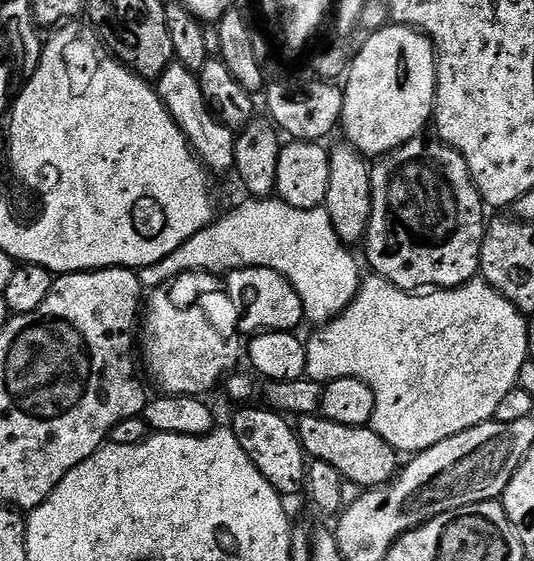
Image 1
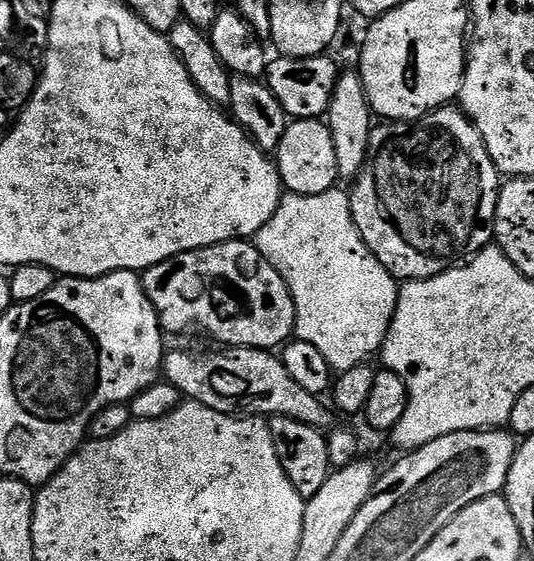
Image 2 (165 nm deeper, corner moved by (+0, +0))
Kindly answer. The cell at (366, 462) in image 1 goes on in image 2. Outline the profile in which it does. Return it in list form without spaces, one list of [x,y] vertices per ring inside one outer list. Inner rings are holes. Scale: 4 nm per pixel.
[[[225,347],[216,351],[220,352],[212,352],[209,356],[169,351],[164,357],[163,379],[175,386],[181,397],[197,400],[199,404],[210,406],[210,410],[257,418],[285,416],[321,430],[333,427],[333,409],[327,403],[324,405],[321,397],[306,394],[306,390],[290,378],[279,355],[263,348]]]

